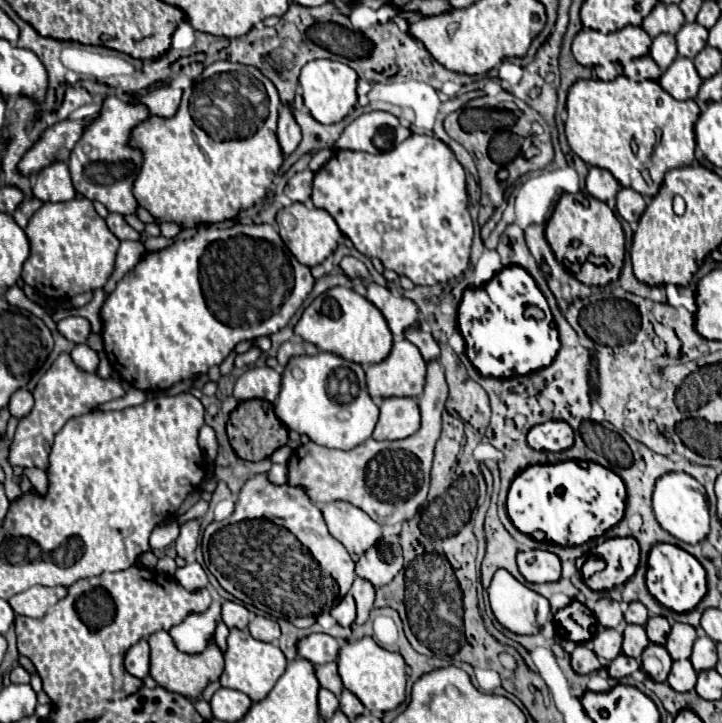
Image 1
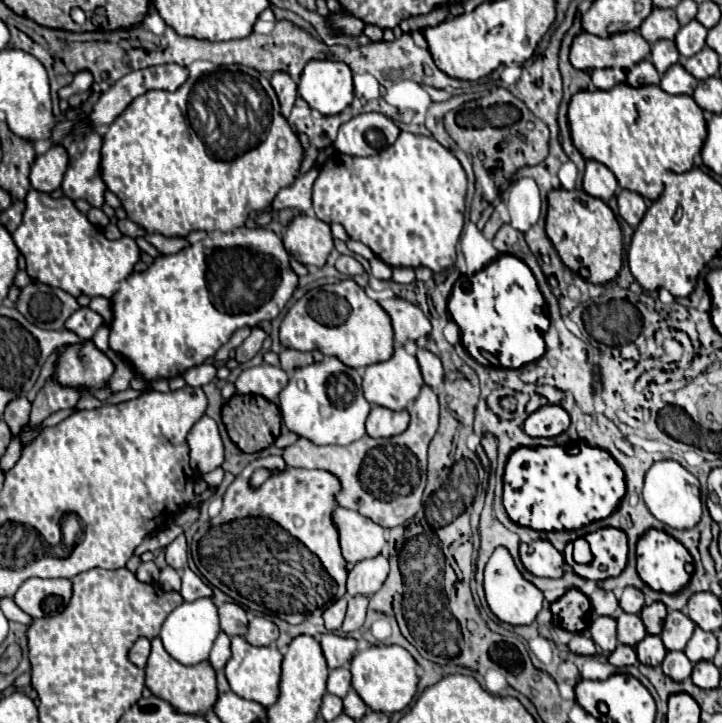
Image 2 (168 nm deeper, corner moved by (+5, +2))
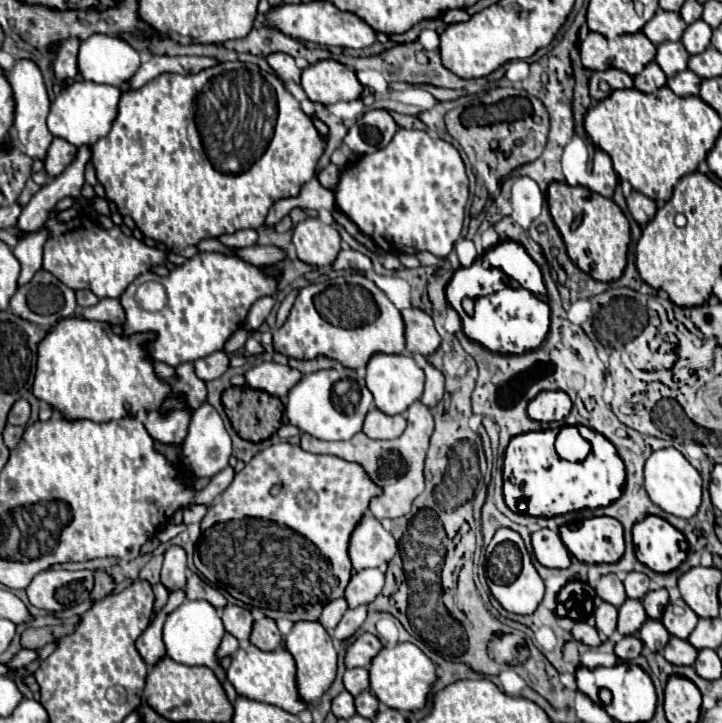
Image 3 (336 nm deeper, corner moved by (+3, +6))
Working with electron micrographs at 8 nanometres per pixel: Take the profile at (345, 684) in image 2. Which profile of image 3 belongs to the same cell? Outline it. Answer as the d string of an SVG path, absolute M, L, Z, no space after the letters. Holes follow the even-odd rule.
M350 668L344 672L344 688L352 694L358 696L360 692L368 690L368 670L366 668Z

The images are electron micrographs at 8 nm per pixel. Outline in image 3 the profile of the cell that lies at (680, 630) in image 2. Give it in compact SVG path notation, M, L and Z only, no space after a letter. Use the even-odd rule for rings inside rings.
M678 600L678 602L670 602L662 614L662 624L664 628L676 636L676 638L682 638L686 640L692 630L696 628L696 622L698 622L698 616L686 606L684 600Z

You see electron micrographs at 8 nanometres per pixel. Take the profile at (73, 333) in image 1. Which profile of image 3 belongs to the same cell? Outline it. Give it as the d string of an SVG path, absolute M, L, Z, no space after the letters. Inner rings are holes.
M102 298L94 306L80 308L76 318L98 320L98 322L108 322L108 324L122 324L124 322L124 310L116 298Z

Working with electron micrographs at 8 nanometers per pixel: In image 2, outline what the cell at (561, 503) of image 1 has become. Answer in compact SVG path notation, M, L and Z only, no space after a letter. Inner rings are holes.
M582 442L580 454L576 456L568 456L560 446L536 446L536 448L520 446L510 454L503 477L503 506L510 520L514 520L520 526L546 532L576 530L590 522L610 516L618 508L624 492L626 492L626 482L618 462L606 450L592 448L586 442Z

